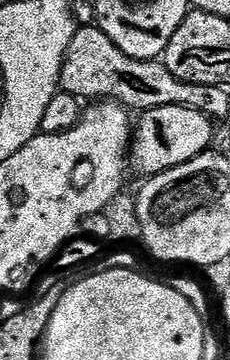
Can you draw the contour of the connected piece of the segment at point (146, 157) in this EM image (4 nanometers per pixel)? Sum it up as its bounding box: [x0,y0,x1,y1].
[130,106,213,176]

